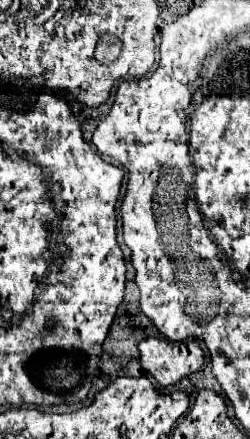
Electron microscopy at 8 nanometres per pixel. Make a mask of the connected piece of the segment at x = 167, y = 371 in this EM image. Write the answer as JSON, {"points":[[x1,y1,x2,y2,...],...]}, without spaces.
{"points":[[149,336,143,338,137,348,141,352,141,366,151,372,161,386,179,382,183,376,197,372,205,362,205,354,195,340,171,342]]}

